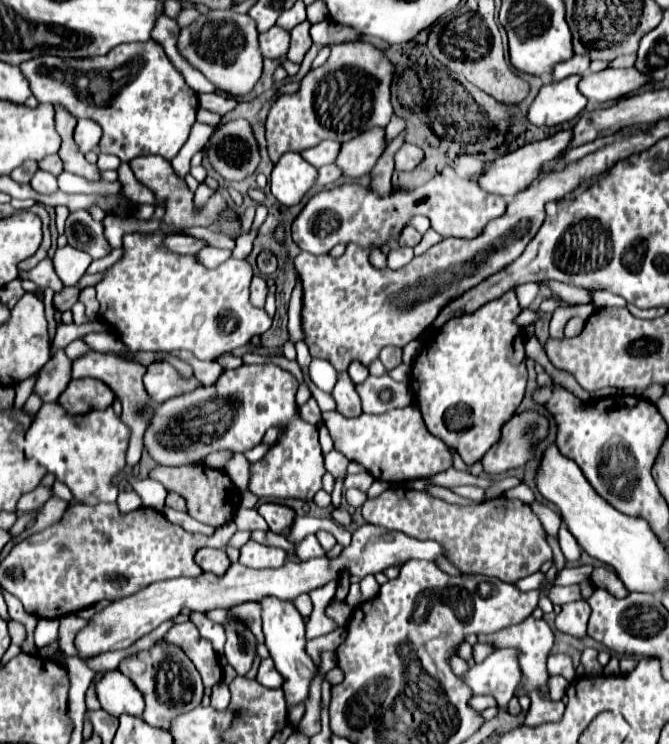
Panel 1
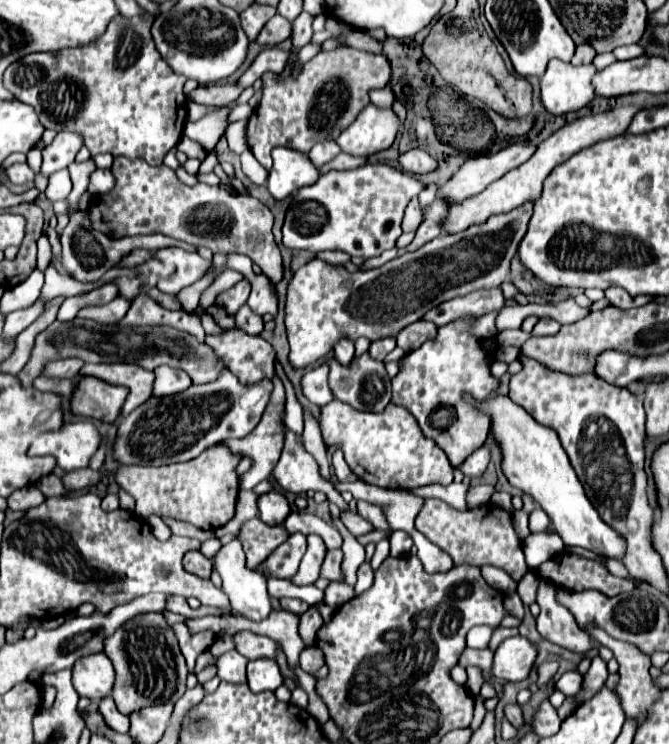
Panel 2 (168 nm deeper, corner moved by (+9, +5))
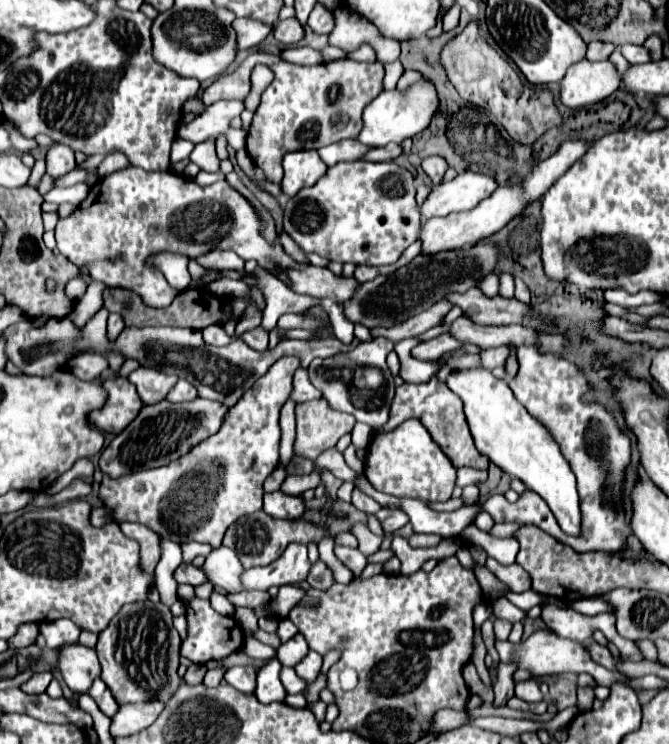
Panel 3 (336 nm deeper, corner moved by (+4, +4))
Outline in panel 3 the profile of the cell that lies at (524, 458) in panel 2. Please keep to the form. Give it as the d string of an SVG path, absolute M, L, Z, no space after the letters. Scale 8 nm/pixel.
M470 368L450 372L446 376L446 386L464 402L464 416L480 454L488 456L490 462L500 466L506 474L520 478L526 488L540 494L554 512L560 528L570 536L578 536L580 502L576 492L576 478L560 454L558 444L552 440L548 430L536 422L514 398L508 382L496 378L486 368Z

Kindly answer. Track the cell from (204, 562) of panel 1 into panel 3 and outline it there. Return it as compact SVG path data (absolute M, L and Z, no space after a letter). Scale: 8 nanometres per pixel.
M180 564L174 570L174 578L178 584L190 584L190 586L198 586L206 582L206 574L202 572L202 568L196 568L192 564Z

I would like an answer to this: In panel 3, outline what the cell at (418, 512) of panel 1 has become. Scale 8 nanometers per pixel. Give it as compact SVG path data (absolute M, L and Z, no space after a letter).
M488 558L486 568L488 568L500 582L504 582L512 592L526 592L526 590L532 588L532 578L530 578L530 574L528 574L524 568L520 568L518 564L502 566L502 564L498 564L494 558Z

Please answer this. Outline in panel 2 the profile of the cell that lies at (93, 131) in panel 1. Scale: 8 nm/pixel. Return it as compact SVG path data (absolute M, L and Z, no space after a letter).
M59 131L51 145L43 149L43 165L41 175L35 177L35 187L43 193L47 189L47 179L51 173L65 169L77 155L77 151L83 147L83 135Z

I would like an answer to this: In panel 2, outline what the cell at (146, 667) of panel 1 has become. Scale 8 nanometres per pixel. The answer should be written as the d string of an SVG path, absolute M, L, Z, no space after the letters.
M147 613L135 617L135 621L127 621L127 625L117 629L115 635L107 637L103 651L113 661L117 673L113 699L121 713L129 715L135 709L161 705L167 701L175 703L179 697L183 697L189 671L179 651L175 633L165 623L161 613Z

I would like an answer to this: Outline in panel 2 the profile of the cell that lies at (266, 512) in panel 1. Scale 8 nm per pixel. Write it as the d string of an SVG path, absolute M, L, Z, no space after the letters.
M269 491L261 495L257 501L257 509L259 519L263 519L267 525L281 525L291 513L287 499L279 491Z

